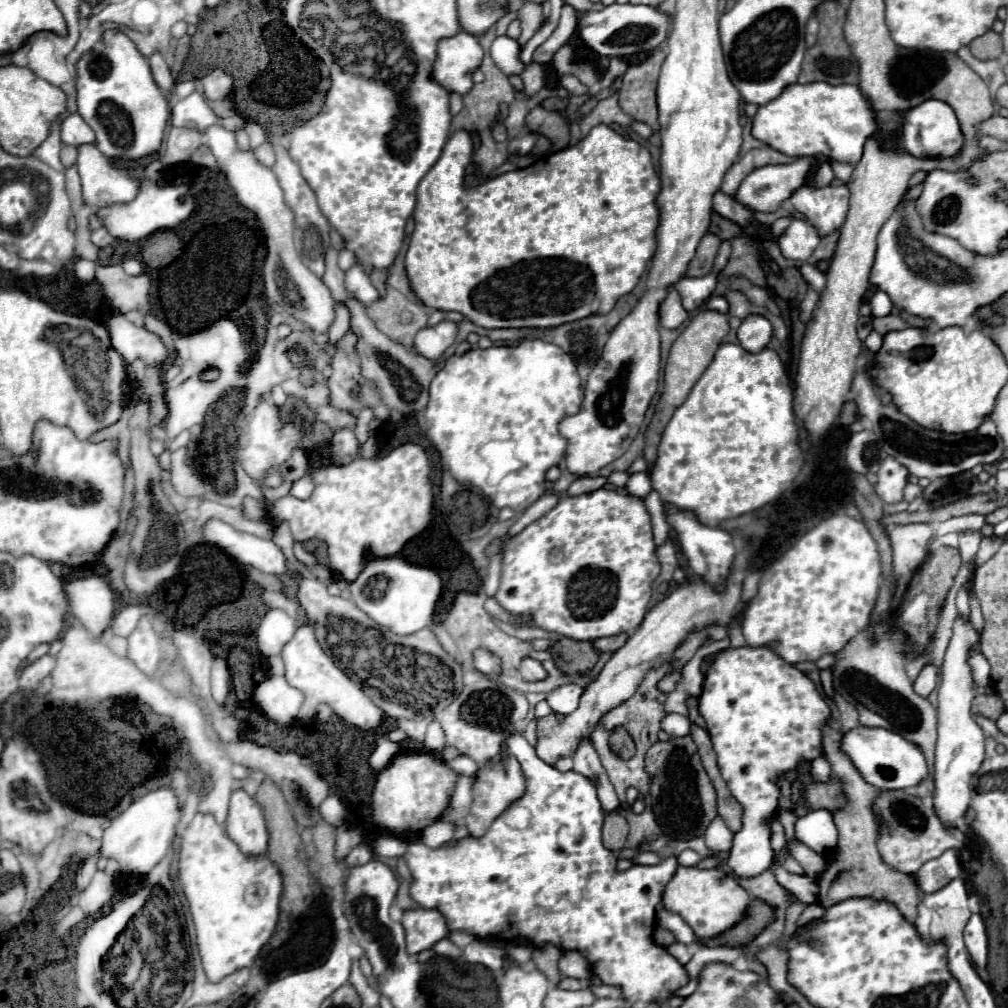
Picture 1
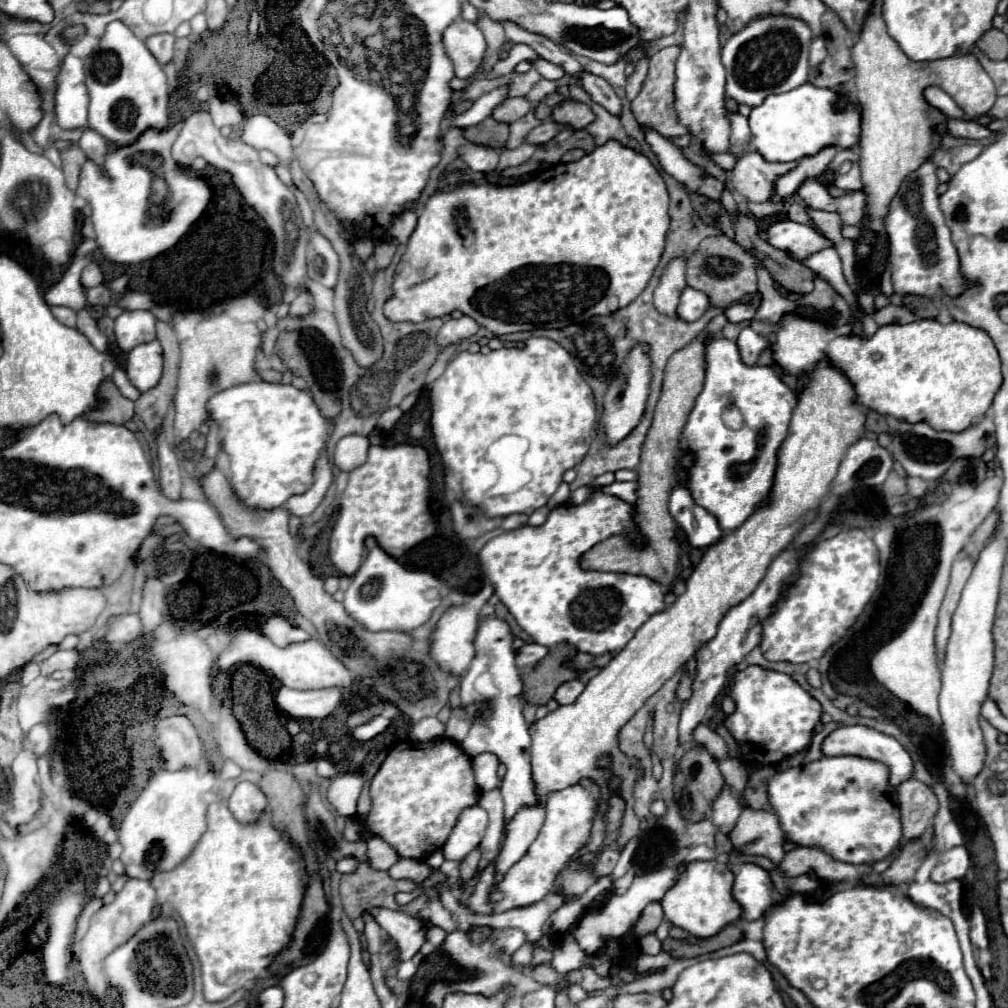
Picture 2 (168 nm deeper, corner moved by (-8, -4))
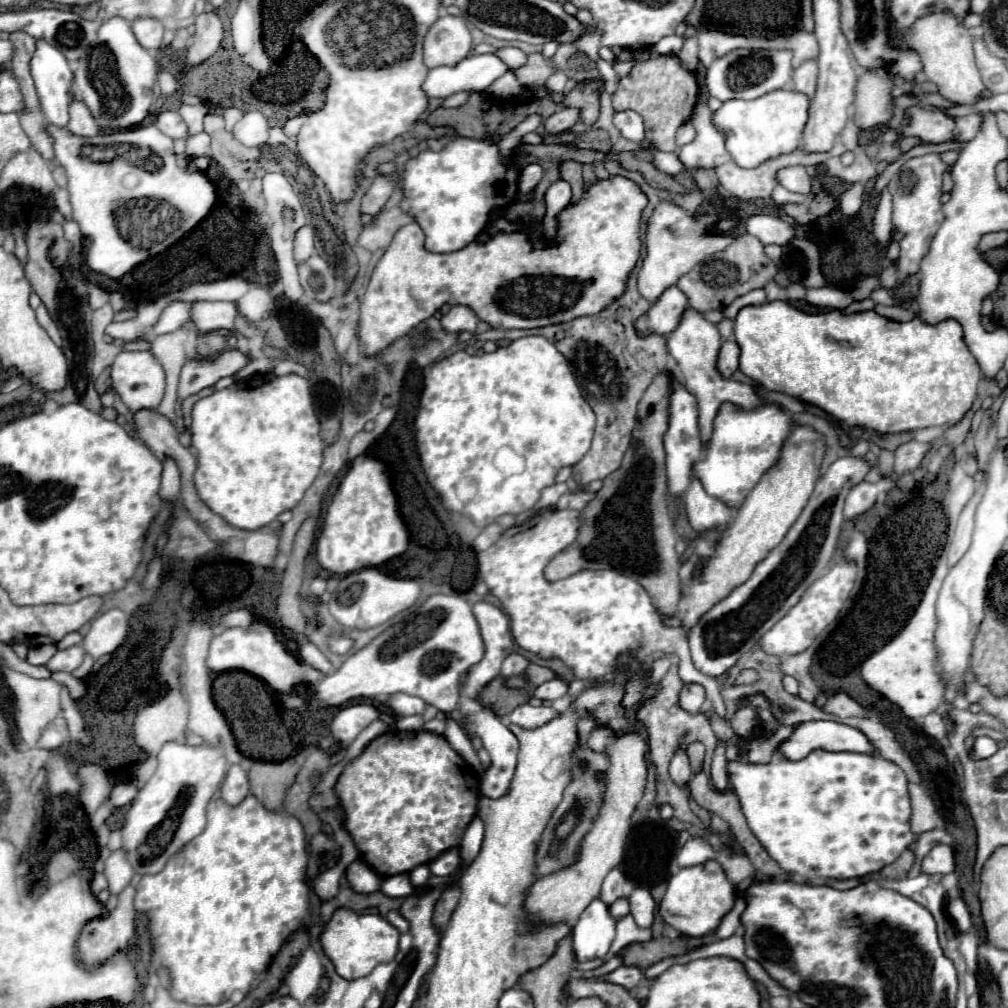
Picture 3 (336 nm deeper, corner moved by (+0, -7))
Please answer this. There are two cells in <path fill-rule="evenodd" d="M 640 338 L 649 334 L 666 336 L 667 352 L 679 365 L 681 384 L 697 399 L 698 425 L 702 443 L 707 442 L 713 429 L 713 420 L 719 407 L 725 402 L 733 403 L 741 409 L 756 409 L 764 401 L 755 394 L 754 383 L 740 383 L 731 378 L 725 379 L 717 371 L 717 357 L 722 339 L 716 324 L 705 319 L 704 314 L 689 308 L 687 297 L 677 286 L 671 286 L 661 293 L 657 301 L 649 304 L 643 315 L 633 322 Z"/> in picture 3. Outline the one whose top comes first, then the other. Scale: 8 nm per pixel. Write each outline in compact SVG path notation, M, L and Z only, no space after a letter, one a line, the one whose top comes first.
M677 286L665 289L657 301L649 304L647 311L633 322L637 336L642 338L649 334L669 335L677 327L687 308L687 297Z
M685 309L679 324L672 333L666 336L667 352L679 365L679 379L681 384L697 399L698 425L702 443L707 442L713 429L713 420L719 412L719 407L725 402L733 403L741 409L756 409L764 401L755 394L754 383L740 383L731 378L725 379L717 371L717 357L722 339L716 324L705 319L704 314L695 309Z

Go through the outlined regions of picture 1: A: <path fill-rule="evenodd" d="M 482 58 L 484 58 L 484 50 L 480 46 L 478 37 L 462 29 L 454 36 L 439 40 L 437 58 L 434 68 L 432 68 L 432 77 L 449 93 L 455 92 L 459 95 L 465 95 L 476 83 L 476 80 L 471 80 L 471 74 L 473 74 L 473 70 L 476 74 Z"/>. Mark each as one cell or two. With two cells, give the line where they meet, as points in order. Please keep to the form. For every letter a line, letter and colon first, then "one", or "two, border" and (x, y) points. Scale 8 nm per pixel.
A: one

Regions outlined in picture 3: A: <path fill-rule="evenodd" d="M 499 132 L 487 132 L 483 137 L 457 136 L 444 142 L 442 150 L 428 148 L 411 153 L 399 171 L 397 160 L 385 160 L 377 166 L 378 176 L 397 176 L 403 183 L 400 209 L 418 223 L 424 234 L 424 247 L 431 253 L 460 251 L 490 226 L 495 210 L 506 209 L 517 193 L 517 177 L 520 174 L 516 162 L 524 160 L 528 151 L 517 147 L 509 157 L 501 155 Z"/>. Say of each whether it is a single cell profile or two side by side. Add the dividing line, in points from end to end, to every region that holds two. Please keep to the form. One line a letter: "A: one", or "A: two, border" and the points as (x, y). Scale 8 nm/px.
A: one

